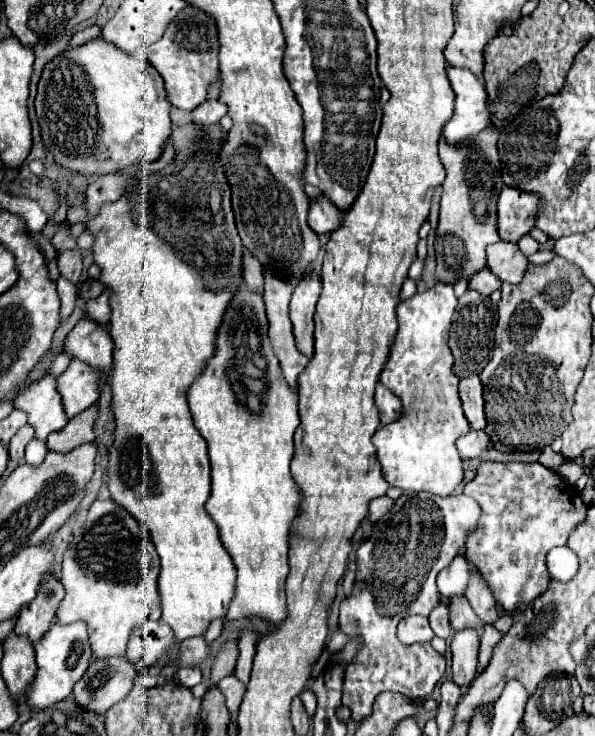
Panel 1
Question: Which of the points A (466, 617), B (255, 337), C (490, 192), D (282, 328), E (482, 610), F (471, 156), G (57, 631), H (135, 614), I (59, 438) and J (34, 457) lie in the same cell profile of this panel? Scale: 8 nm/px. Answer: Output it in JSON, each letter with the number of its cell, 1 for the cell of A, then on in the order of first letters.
{"A":1,"B":2,"C":3,"D":4,"E":5,"F":3,"G":6,"H":7,"I":8,"J":9}

